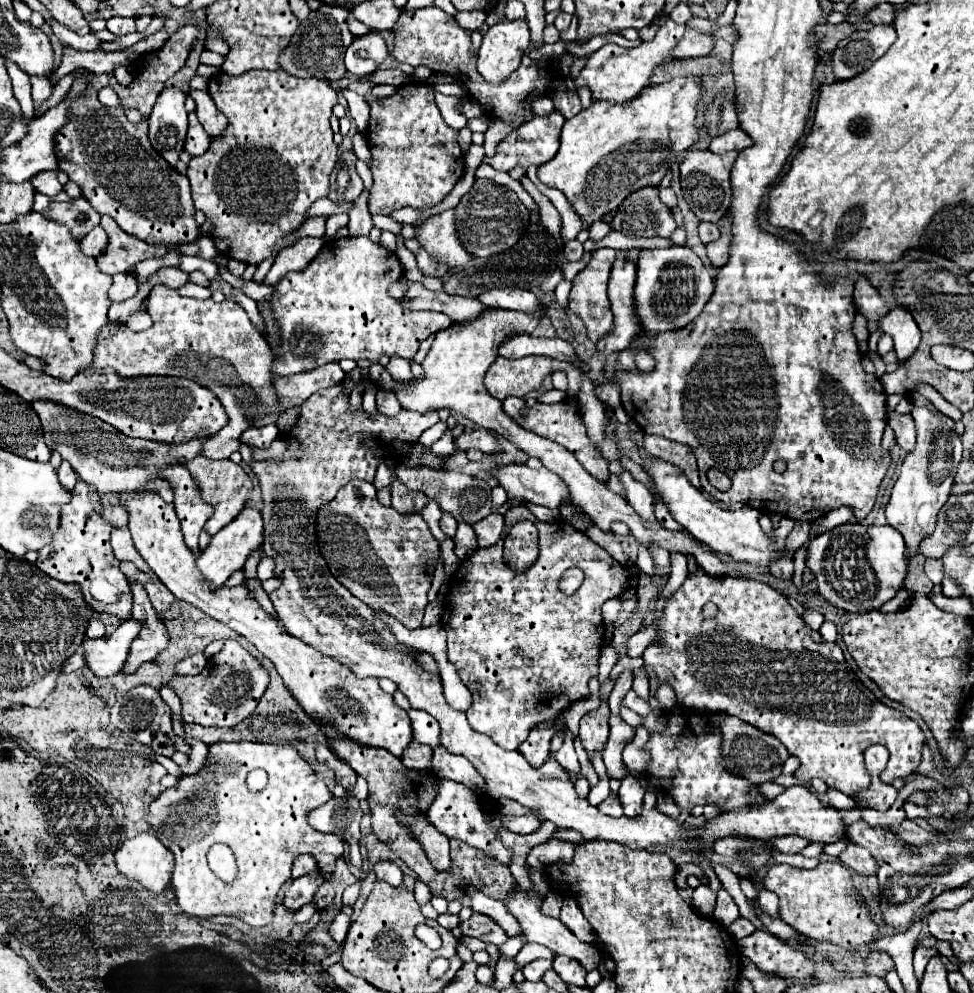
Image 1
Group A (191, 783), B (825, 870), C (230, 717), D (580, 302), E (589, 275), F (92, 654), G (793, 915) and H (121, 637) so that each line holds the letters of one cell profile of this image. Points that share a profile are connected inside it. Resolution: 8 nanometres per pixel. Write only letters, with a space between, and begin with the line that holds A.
A
B G
C
D E
F H

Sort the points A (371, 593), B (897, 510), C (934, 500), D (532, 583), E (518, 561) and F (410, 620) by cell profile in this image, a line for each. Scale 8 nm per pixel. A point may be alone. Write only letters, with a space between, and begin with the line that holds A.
A F
B C
D
E

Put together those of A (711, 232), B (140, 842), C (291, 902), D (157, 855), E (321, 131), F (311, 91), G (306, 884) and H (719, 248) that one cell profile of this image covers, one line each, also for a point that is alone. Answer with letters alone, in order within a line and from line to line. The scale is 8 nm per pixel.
A
B D
C G
E F
H

